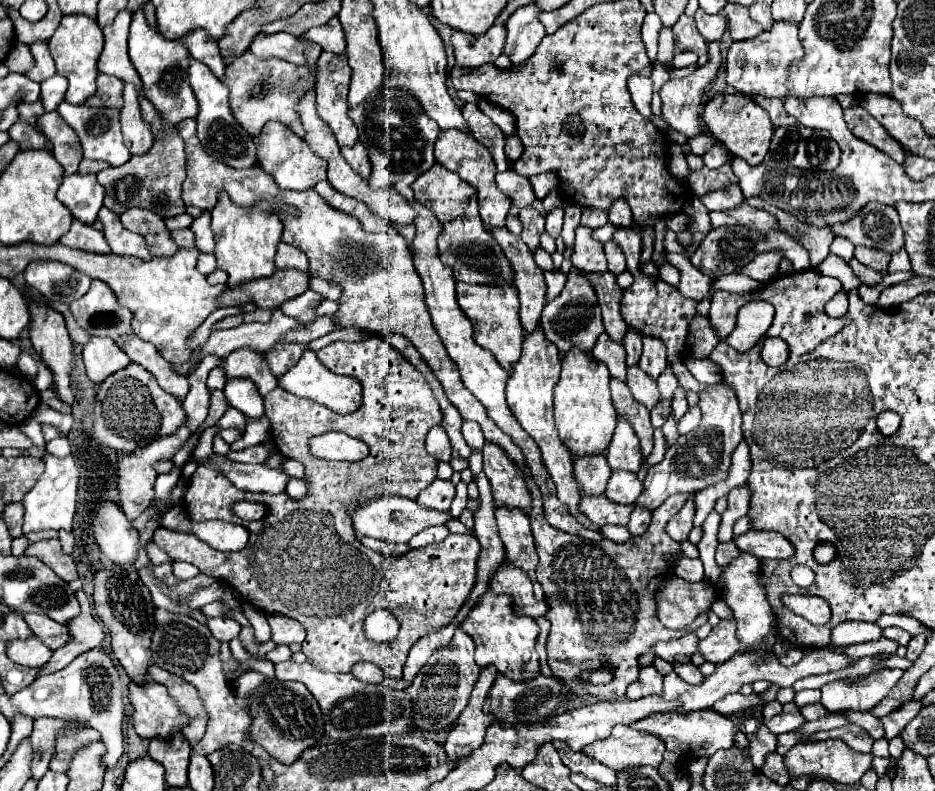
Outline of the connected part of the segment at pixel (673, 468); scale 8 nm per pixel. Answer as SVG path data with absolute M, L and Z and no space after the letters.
M727 382L709 386L699 392L699 408L703 410L703 420L697 430L681 436L673 448L665 452L661 464L651 466L643 482L643 492L635 500L635 506L643 506L653 512L665 498L679 492L699 492L705 486L711 486L727 478L731 466L731 454L741 442L741 410L737 404L735 390Z

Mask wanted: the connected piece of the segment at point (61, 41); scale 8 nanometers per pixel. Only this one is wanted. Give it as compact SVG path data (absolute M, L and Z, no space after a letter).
M67 14L63 16L59 28L55 30L55 34L49 38L49 52L51 58L55 60L57 66L57 74L65 76L69 80L69 88L65 94L65 100L69 104L83 104L85 98L95 94L95 78L97 78L97 60L103 48L103 32L99 28L99 24L85 16L85 14Z

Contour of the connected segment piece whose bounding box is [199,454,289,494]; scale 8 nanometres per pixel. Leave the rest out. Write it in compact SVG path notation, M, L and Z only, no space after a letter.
M211 454L207 460L201 460L199 464L213 468L227 476L239 490L245 492L267 492L267 494L279 494L285 490L287 484L287 474L283 466L277 470L271 470L263 464L243 464L243 462L233 462L227 456Z

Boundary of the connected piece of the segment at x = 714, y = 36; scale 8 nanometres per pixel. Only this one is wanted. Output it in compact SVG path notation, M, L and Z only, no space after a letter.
M701 8L695 14L695 24L697 24L699 34L705 38L707 44L709 42L719 42L723 32L725 32L725 28L727 28L727 20L723 16L719 16L719 14L709 16L709 14L701 12Z

